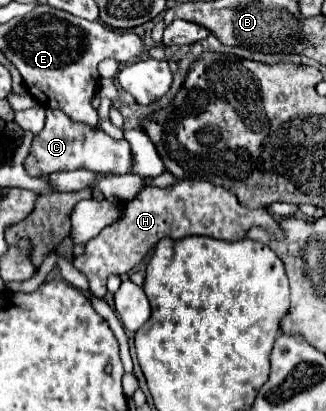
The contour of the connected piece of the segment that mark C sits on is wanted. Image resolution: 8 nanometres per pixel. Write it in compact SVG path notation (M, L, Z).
M47 108L45 128L33 136L31 150L23 160L23 166L29 176L45 176L51 172L77 168L87 168L93 172L127 174L131 170L131 150L127 140L115 140L97 126L75 124L75 120L71 120L65 112Z

